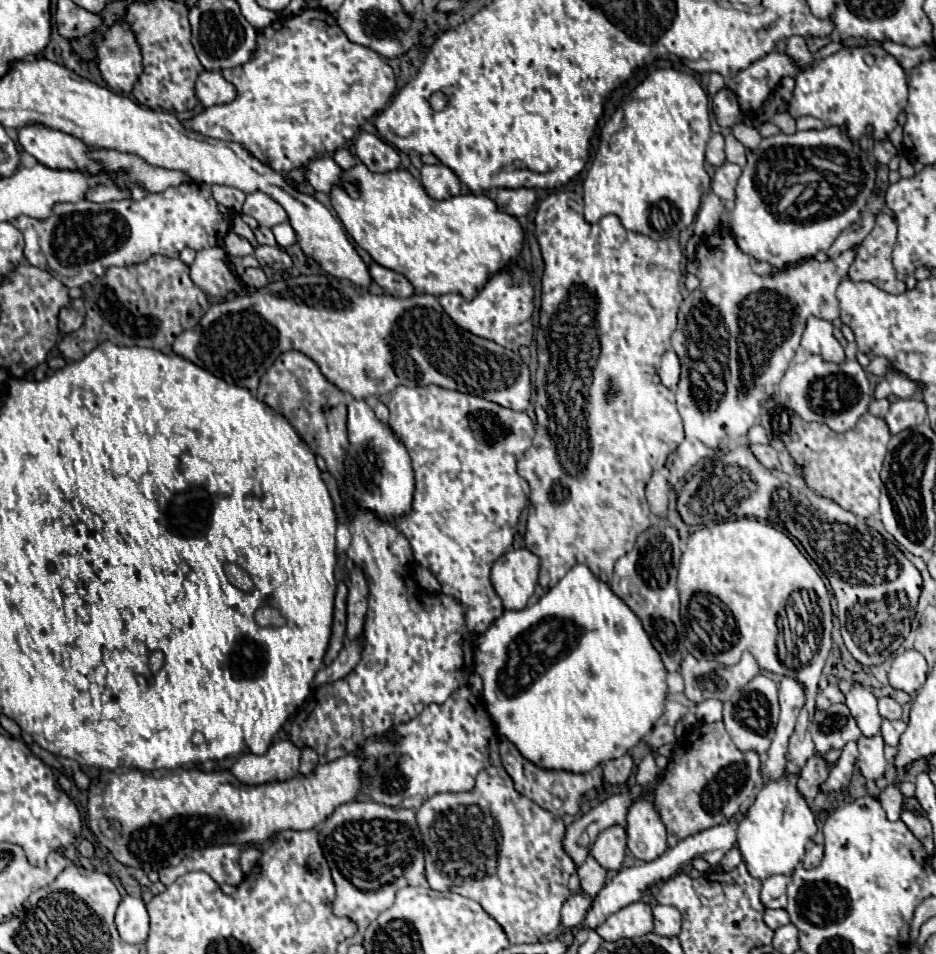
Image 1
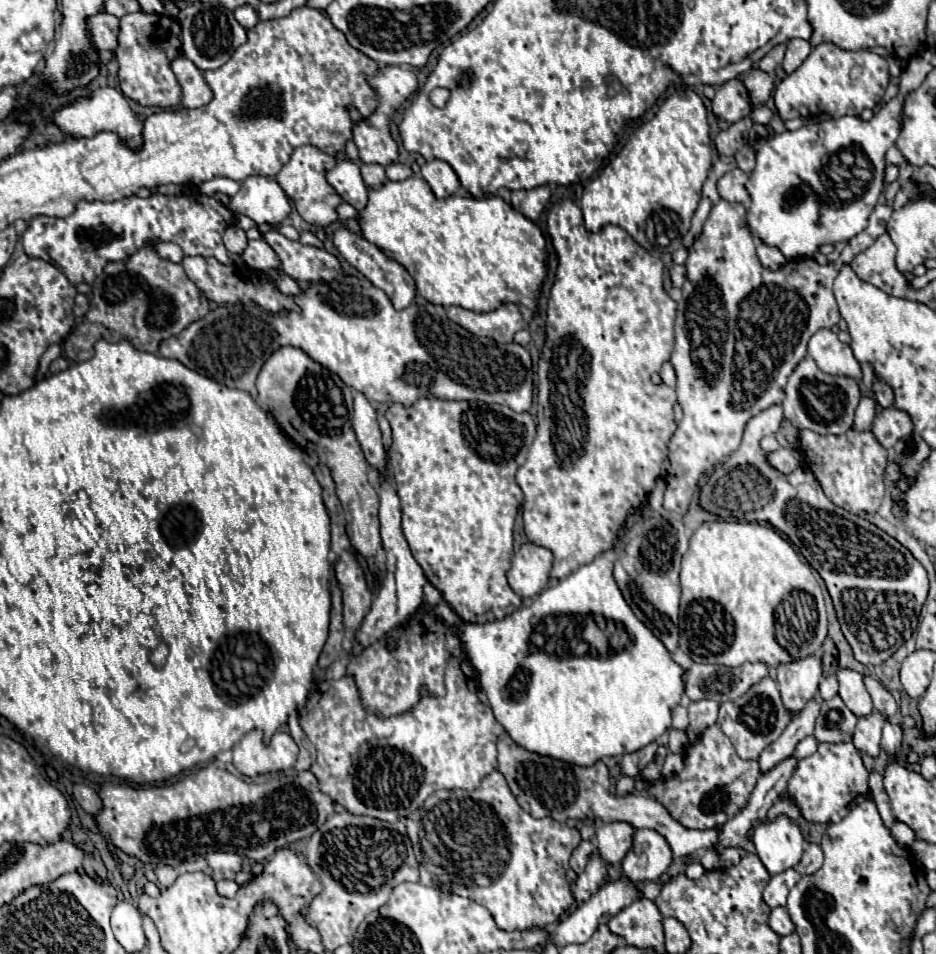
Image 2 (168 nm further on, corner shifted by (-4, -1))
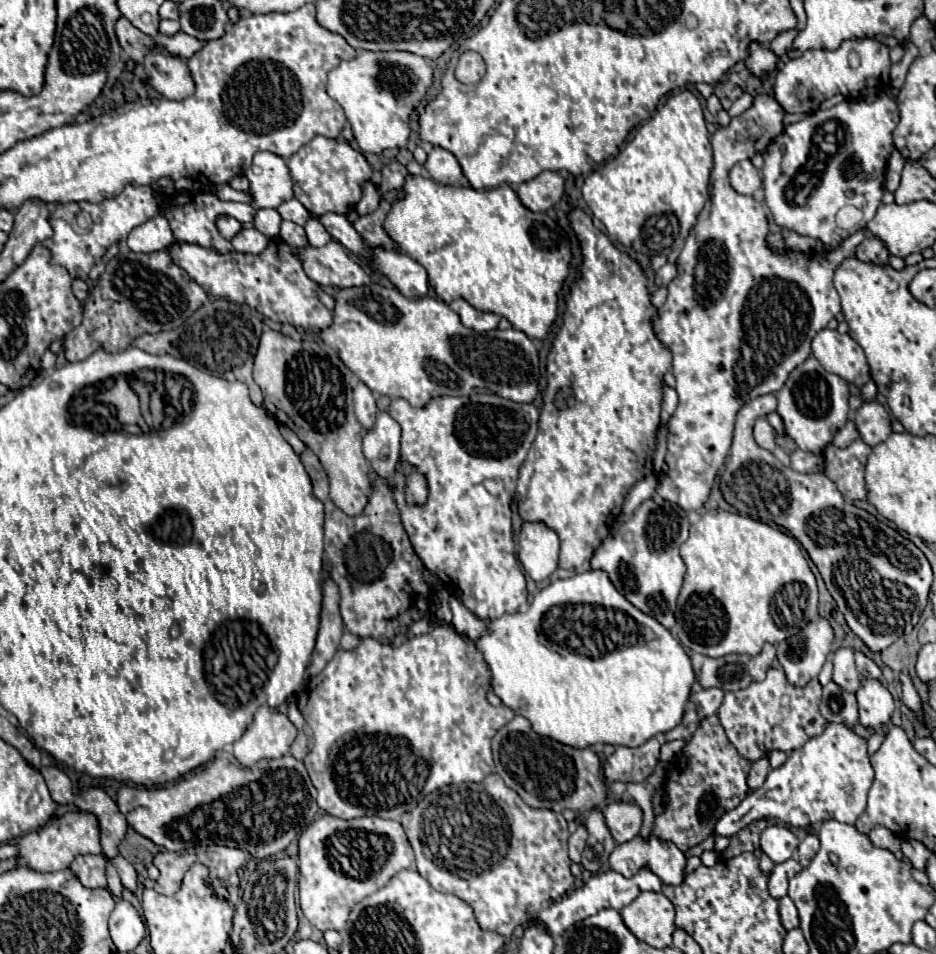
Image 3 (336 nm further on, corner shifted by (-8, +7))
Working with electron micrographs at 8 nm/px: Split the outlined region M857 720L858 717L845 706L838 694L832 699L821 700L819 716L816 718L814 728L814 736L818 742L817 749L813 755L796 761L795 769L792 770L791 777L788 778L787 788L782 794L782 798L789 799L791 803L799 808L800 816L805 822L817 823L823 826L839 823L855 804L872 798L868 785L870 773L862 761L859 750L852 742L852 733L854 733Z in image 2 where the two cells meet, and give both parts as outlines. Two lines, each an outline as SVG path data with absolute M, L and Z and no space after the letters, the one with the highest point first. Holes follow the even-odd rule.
M836 694L832 699L821 700L816 718L814 736L818 743L852 742L858 717L848 709Z
M853 742L818 743L813 755L796 761L782 798L799 808L805 822L823 826L839 823L855 804L872 798L868 785L870 773L859 753Z

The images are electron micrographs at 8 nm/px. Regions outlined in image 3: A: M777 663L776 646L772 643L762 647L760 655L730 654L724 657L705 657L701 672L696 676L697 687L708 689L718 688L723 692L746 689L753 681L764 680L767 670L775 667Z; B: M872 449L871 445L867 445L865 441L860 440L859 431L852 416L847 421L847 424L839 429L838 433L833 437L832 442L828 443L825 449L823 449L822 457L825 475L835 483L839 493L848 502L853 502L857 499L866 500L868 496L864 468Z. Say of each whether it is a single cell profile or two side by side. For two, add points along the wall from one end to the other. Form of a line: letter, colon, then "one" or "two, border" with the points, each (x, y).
A: one
B: two, border (859, 438), (855, 438), (844, 446), (838, 446), (832, 442)

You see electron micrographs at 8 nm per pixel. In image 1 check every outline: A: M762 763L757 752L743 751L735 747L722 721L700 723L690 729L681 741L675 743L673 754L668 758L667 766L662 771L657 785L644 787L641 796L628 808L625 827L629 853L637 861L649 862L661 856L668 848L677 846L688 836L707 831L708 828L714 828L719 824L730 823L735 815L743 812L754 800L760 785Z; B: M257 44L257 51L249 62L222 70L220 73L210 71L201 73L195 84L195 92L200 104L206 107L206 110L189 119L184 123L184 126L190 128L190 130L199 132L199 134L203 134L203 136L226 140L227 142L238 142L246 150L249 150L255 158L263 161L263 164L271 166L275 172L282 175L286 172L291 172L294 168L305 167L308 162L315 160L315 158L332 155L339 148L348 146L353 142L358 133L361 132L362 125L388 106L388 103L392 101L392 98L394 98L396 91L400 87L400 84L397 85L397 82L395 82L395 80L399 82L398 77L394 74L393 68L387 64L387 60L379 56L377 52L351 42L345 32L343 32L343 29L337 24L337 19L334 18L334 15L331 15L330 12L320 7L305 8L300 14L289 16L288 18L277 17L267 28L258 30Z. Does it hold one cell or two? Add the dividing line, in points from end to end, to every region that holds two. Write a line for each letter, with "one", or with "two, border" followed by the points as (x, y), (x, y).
A: two, border (654, 787), (655, 806), (665, 826), (666, 844), (668, 847)
B: two, border (221, 72), (234, 85), (236, 96), (227, 103), (206, 107)

